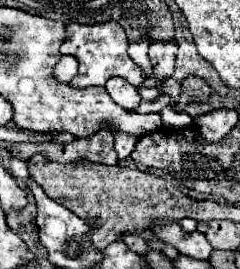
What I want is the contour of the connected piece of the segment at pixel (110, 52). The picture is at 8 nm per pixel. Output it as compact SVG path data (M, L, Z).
M68 22L66 32L66 40L60 46L60 54L72 54L80 64L78 74L70 80L70 86L74 86L74 88L104 86L106 80L110 80L114 76L126 78L132 86L142 84L140 66L136 66L132 62L132 58L128 56L128 38L120 24L104 22L104 24L86 25Z

